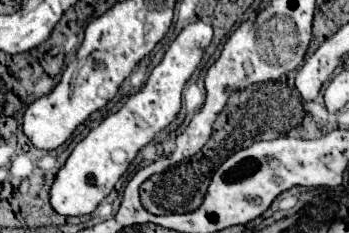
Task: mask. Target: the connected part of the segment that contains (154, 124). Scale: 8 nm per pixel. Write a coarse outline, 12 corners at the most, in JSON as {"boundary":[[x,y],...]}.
{"boundary":[[185,26],[145,86],[73,148],[49,202],[91,214],[181,110],[213,30]]}

